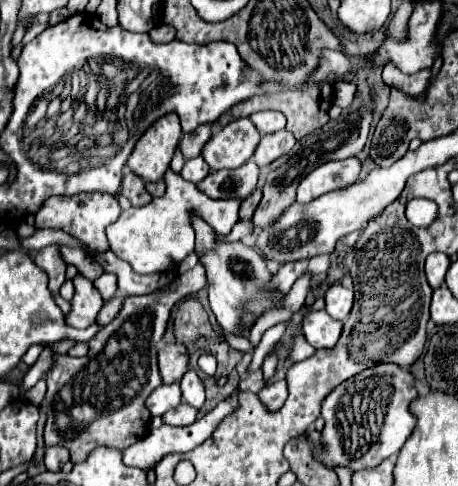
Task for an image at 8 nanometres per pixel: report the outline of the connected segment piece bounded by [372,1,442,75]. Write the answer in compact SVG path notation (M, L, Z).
M418 1L414 7L414 13L410 17L410 27L408 27L408 41L384 41L382 49L374 55L372 65L386 65L386 61L394 61L398 65L400 71L412 75L420 69L432 67L432 61L436 57L436 53L440 53L440 45L436 43L436 29L438 29L438 21L442 17L442 5L436 1Z

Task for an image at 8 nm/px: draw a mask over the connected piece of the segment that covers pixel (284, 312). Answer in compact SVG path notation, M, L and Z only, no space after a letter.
M306 273L304 277L300 277L300 279L294 283L292 291L286 295L286 301L280 303L280 307L274 307L274 309L266 311L262 317L258 317L258 321L256 321L254 327L250 329L250 337L248 337L248 341L252 343L252 347L258 347L258 343L260 343L260 339L262 339L262 335L264 335L266 329L270 329L270 327L276 325L276 323L288 321L296 311L302 309L304 299L306 299L306 293L308 293L310 277L312 277L310 273Z

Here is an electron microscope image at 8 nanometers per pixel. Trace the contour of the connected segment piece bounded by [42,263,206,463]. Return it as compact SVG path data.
M198 263L162 289L148 295L124 297L120 313L88 341L88 353L84 357L52 357L54 365L46 375L48 391L42 403L48 415L44 427L46 447L62 445L70 451L70 461L80 463L96 445L124 451L146 435L150 413L144 399L162 385L156 367L156 343L166 331L172 307L204 287L206 275Z

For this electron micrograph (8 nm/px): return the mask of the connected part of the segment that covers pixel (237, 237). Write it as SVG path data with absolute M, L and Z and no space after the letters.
M248 219L248 221L238 221L236 225L234 225L234 229L232 229L232 233L230 233L230 241L242 241L244 237L248 237L250 233L252 233L252 229L254 229L254 223Z

